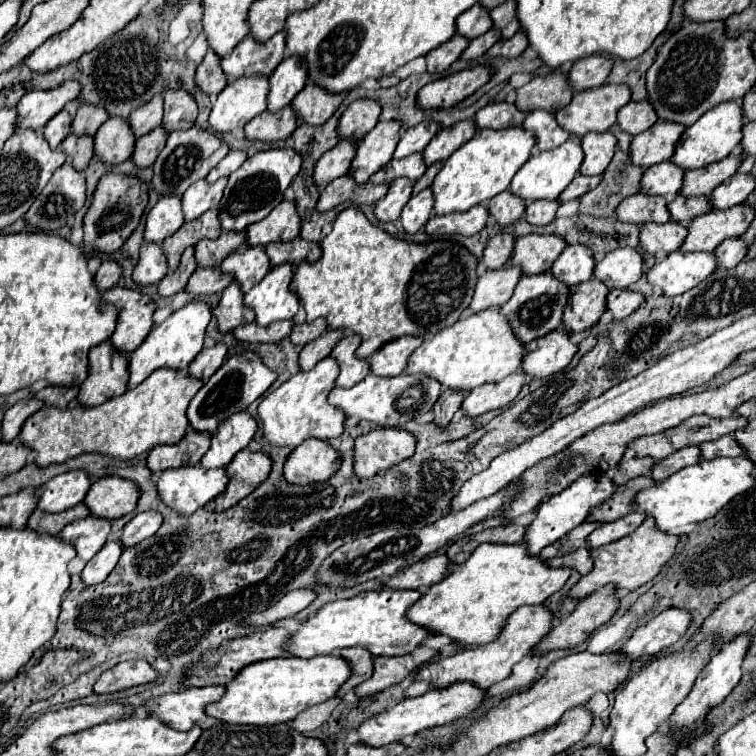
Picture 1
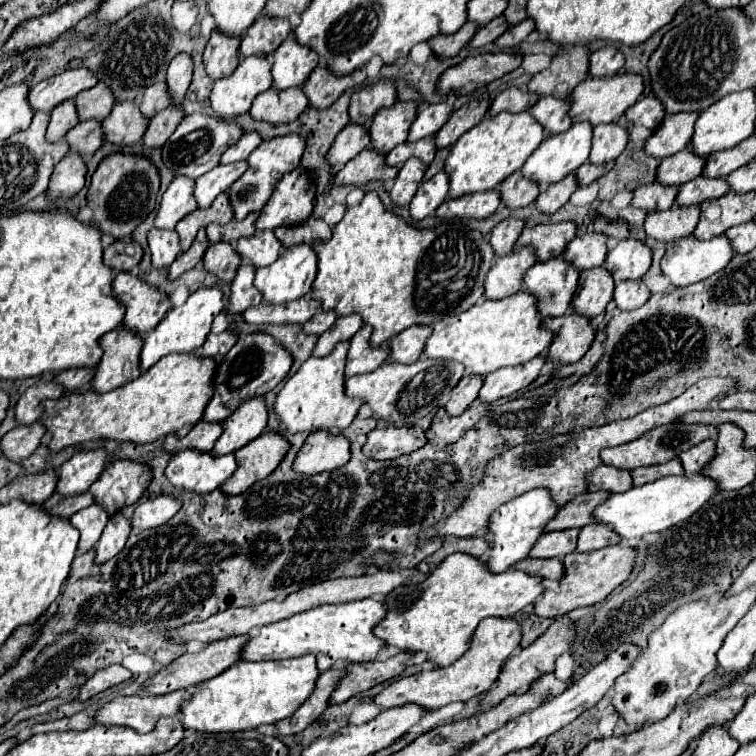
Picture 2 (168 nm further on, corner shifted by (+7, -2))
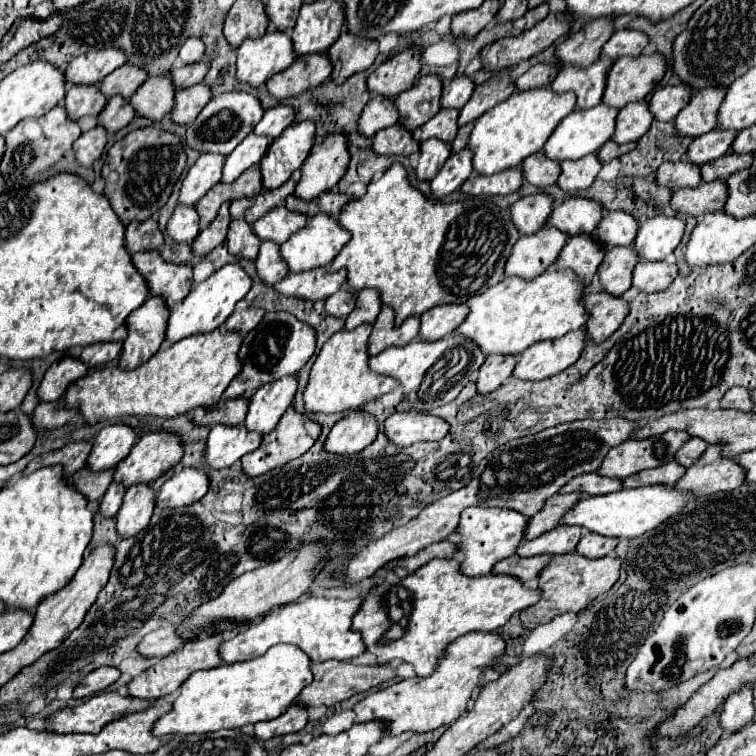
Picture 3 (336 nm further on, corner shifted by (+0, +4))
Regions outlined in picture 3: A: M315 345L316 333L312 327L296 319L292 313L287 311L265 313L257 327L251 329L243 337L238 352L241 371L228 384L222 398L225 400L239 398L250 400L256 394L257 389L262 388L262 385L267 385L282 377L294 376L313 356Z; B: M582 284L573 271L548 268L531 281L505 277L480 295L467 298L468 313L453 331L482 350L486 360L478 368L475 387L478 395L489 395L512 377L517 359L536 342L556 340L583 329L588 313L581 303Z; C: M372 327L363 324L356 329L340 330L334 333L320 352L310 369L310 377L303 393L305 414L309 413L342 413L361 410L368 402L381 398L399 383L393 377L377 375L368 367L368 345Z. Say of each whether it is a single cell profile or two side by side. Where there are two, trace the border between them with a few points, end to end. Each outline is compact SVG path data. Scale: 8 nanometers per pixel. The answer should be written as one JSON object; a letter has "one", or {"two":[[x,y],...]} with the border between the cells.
{"A":"one","B":{"two":[[486,356],[488,354],[518,356]]},"C":"one"}

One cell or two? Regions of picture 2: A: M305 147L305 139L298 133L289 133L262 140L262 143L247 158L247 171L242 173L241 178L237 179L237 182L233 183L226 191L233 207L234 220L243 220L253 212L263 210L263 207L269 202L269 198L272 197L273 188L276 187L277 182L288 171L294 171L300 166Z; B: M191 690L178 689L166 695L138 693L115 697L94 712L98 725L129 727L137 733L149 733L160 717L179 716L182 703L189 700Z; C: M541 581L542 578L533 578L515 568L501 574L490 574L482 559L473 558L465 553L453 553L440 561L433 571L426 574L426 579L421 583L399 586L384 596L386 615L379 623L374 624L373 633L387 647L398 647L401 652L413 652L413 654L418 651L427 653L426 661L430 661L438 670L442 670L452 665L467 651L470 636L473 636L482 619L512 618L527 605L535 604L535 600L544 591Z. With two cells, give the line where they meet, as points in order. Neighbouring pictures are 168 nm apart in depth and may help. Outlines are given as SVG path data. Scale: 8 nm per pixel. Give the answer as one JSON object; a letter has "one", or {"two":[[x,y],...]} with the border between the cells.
{"A":"one","B":"one","C":"one"}

